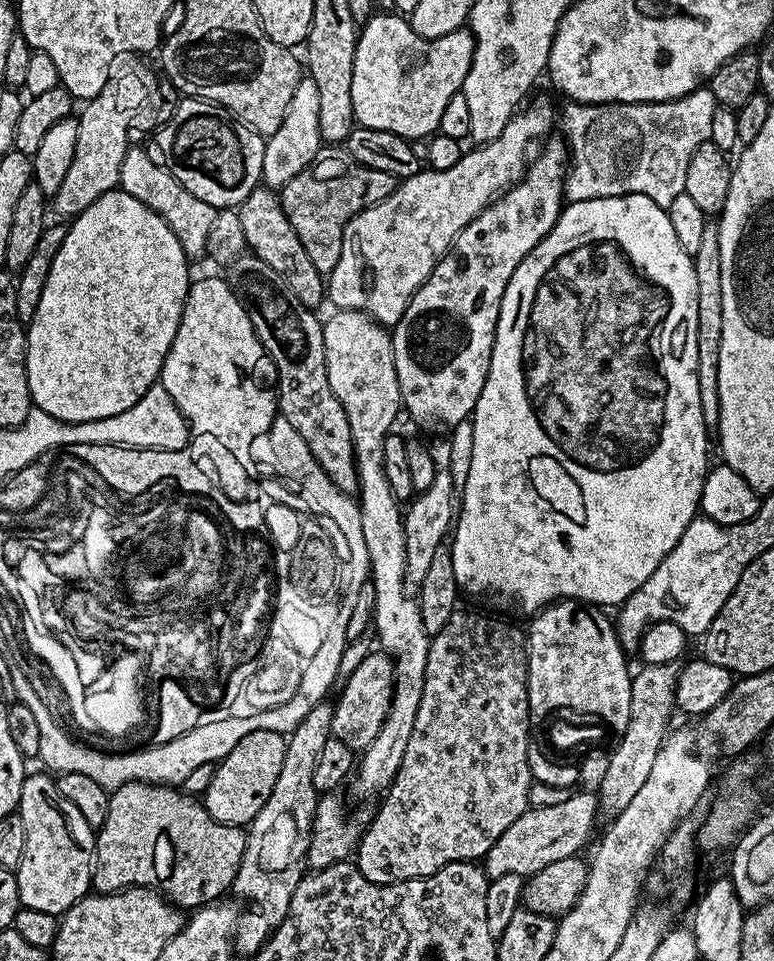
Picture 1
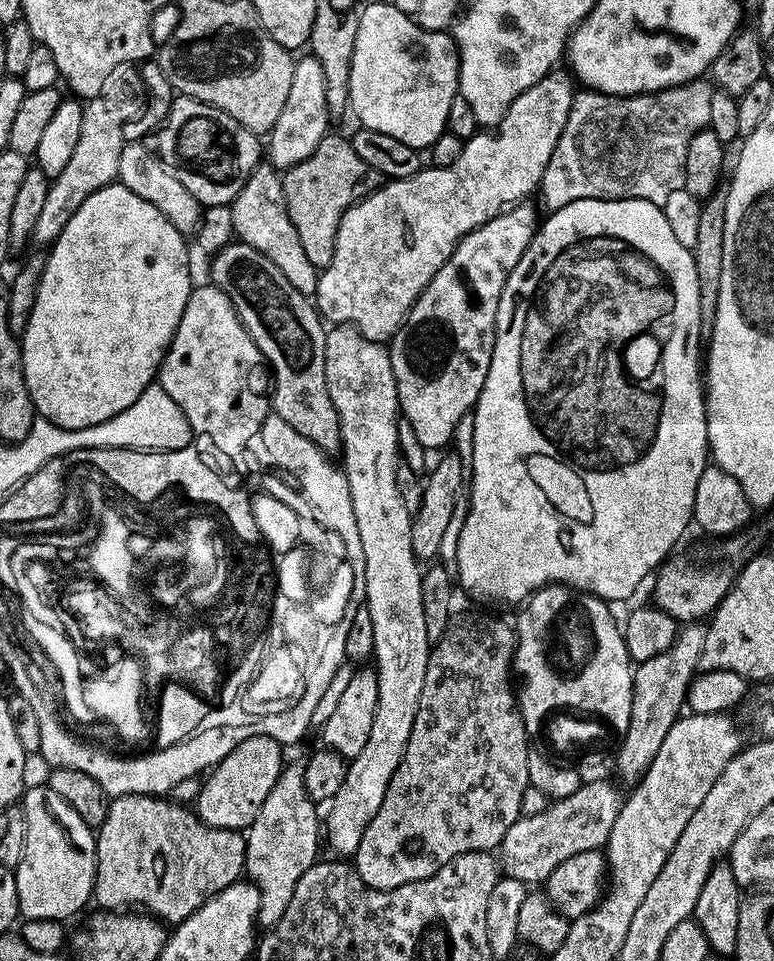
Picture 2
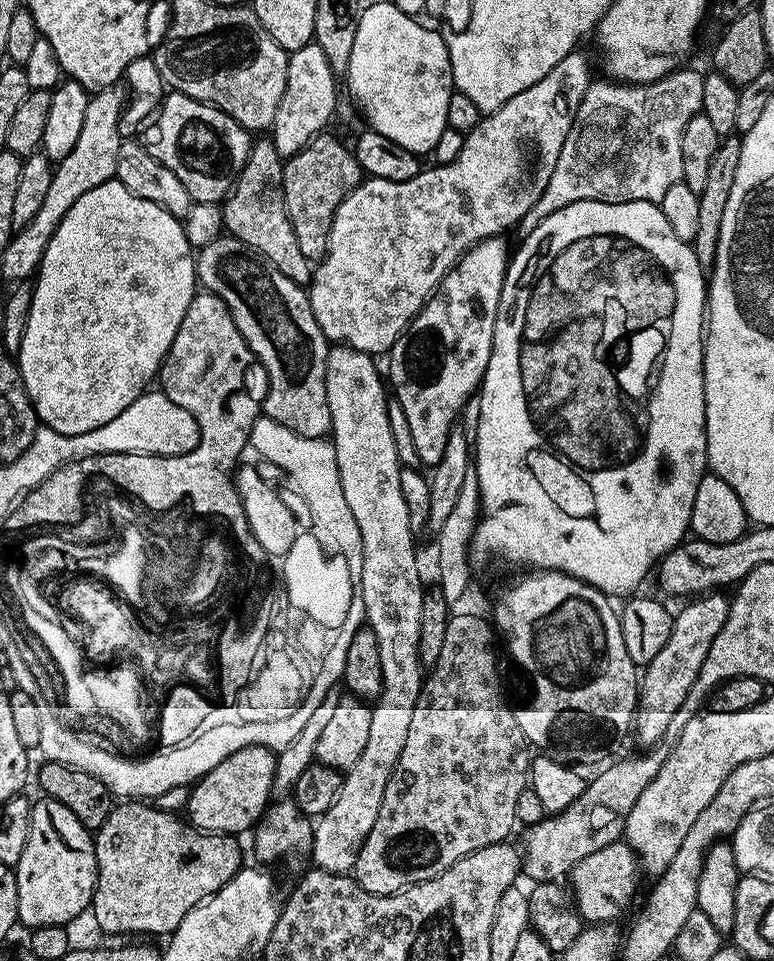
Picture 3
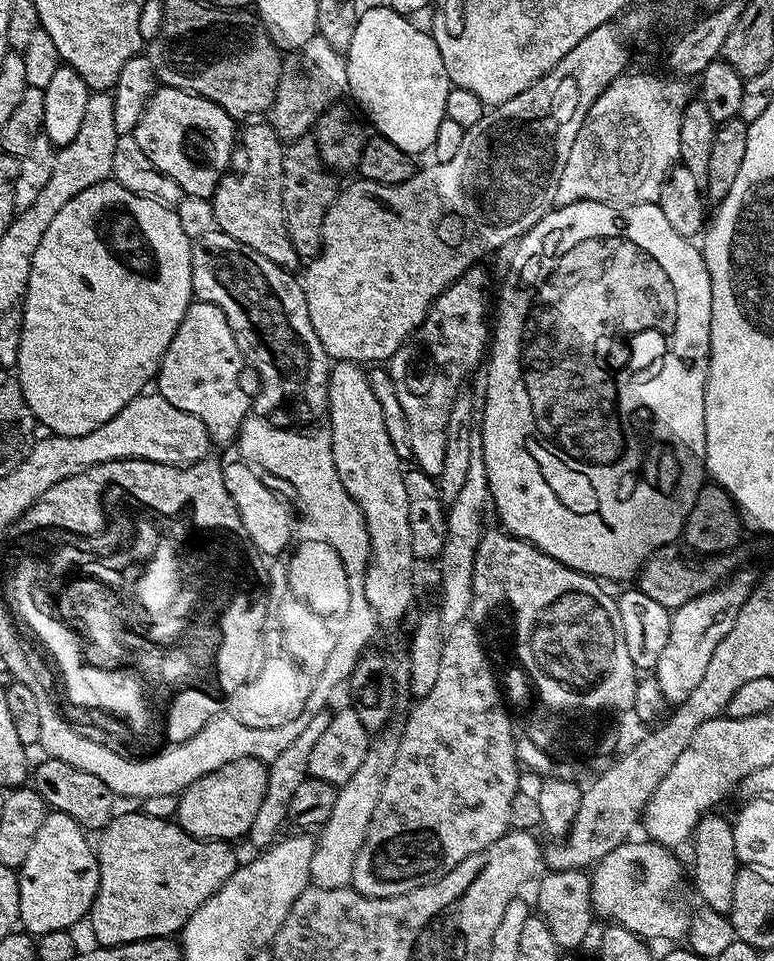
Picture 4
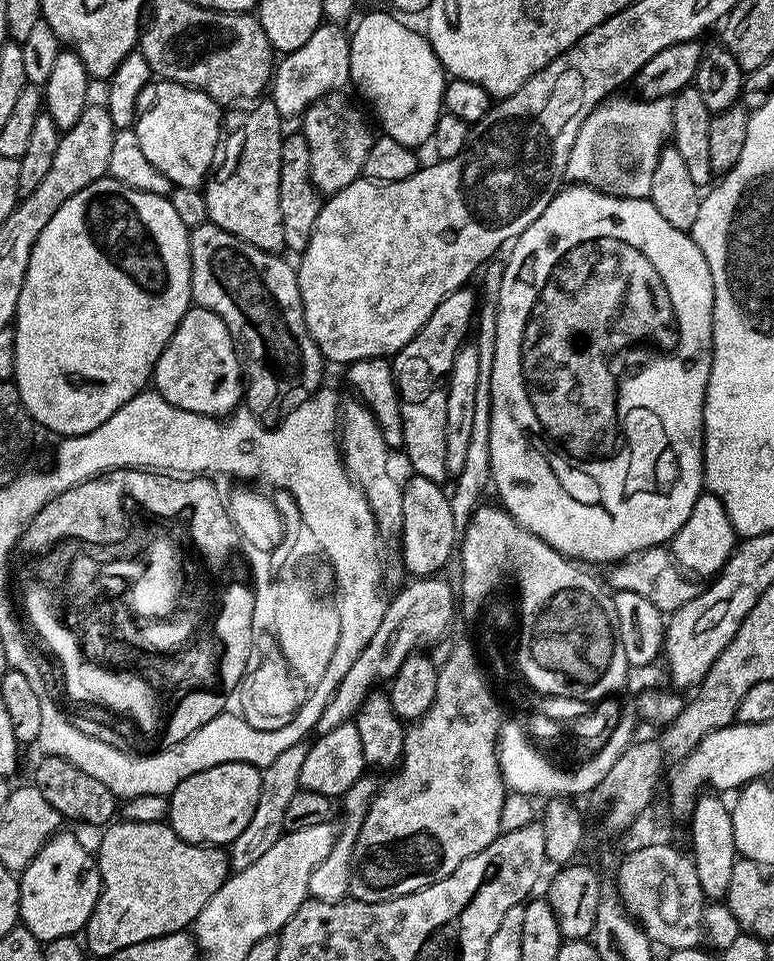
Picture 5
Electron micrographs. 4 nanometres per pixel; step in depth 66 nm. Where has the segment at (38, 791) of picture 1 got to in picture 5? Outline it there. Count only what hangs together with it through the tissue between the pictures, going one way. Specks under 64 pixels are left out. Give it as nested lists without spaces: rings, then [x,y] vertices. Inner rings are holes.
[[[61,830],[55,836],[51,836],[38,850],[36,857],[19,873],[20,882],[20,918],[19,923],[34,934],[42,942],[54,938],[66,938],[75,936],[85,931],[90,914],[100,897],[100,866],[95,855],[92,856],[84,849],[84,844],[72,832]]]

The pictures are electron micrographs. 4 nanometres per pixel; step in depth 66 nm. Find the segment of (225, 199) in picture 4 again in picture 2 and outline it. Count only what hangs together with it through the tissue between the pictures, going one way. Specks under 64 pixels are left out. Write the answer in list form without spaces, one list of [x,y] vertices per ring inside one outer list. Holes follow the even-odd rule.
[[[261,162],[246,178],[246,186],[238,190],[230,205],[234,218],[234,236],[237,241],[249,244],[258,254],[270,258],[278,270],[298,294],[315,297],[320,272],[306,258],[306,250],[302,250],[302,241],[298,239],[298,230],[294,230],[294,222],[290,222],[290,214],[286,210],[286,196],[283,194],[283,175],[273,164]]]

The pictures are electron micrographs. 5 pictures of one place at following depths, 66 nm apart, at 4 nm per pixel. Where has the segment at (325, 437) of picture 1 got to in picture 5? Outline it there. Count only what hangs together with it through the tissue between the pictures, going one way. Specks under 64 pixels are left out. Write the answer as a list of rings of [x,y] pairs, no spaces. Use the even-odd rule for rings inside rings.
[[[211,222],[191,229],[188,245],[192,259],[193,301],[226,322],[226,330],[236,343],[236,355],[240,358],[242,376],[246,381],[247,411],[267,418],[272,408],[287,409],[293,402],[303,401],[318,391],[322,387],[323,380],[320,379],[324,376],[326,361],[306,326],[295,267],[291,263],[288,265],[283,255],[258,250],[234,234],[226,234],[226,230]]]

